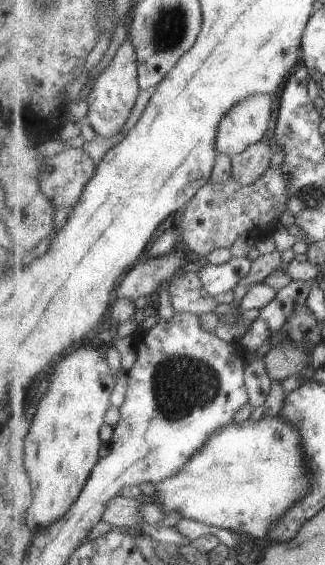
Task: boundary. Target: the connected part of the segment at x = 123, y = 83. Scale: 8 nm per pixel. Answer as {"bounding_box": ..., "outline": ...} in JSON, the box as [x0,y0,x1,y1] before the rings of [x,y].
{"bounding_box":[86,37,141,138],"outline":[[[129,37],[116,51],[105,70],[94,80],[93,87],[86,100],[90,106],[86,122],[97,131],[98,135],[106,138],[112,137],[116,133],[120,133],[122,127],[126,125],[130,111],[134,109],[141,89],[139,84],[139,58],[136,53],[136,46],[130,41]]]}

